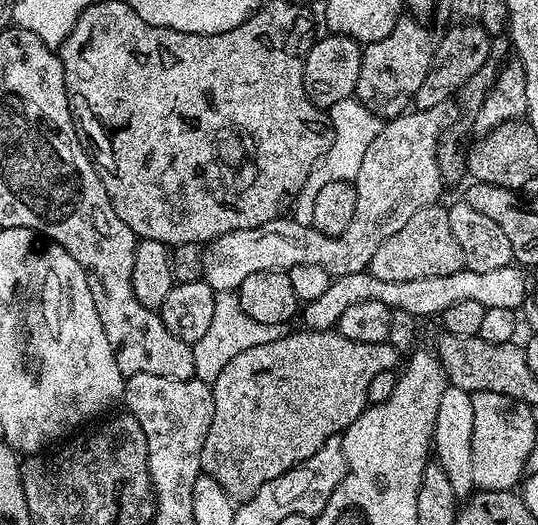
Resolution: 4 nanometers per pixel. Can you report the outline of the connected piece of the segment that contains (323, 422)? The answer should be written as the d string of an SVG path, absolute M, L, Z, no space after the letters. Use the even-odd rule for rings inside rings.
M300 329L292 335L286 333L281 339L268 341L266 344L257 345L255 348L246 349L237 357L232 357L223 371L211 386L213 388L213 400L215 401L215 413L211 417L211 429L207 433L207 441L203 441L203 453L201 454L201 469L206 475L210 475L226 493L235 501L244 501L251 498L267 481L287 473L287 469L294 467L299 461L307 461L319 445L323 445L328 439L340 436L349 428L355 420L365 411L369 398L367 397L367 385L371 385L369 376L369 346L361 347L363 341L352 341L345 343L347 337L343 337L337 330L332 331L310 331Z

